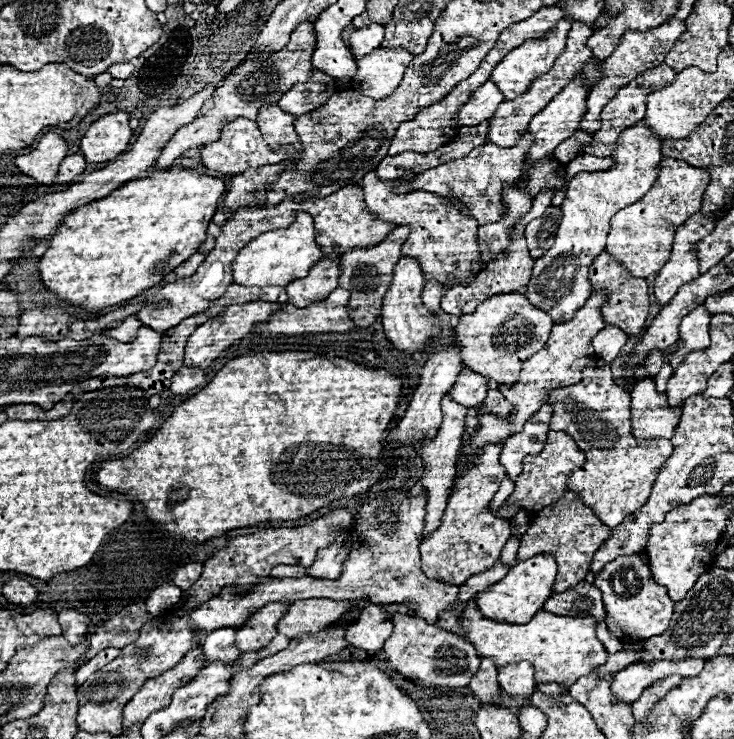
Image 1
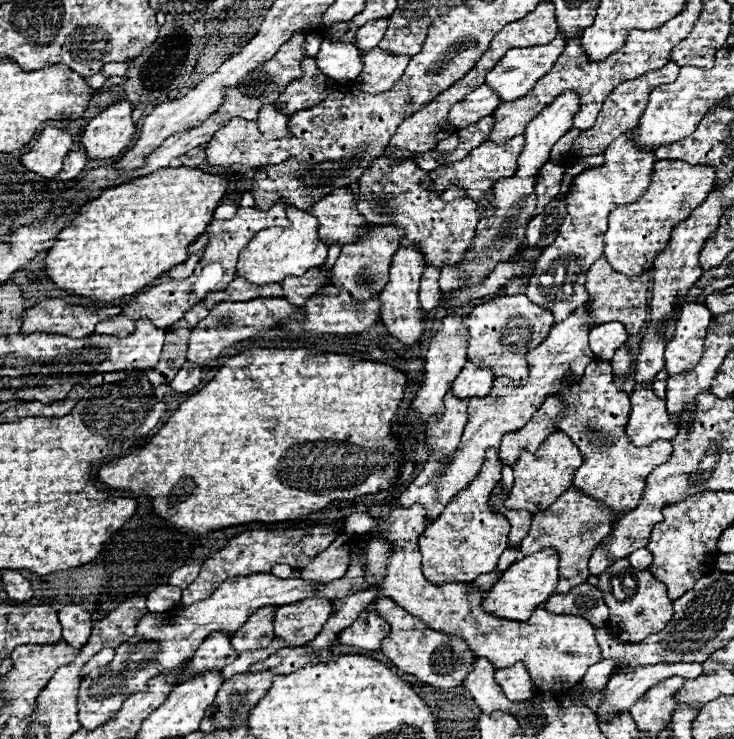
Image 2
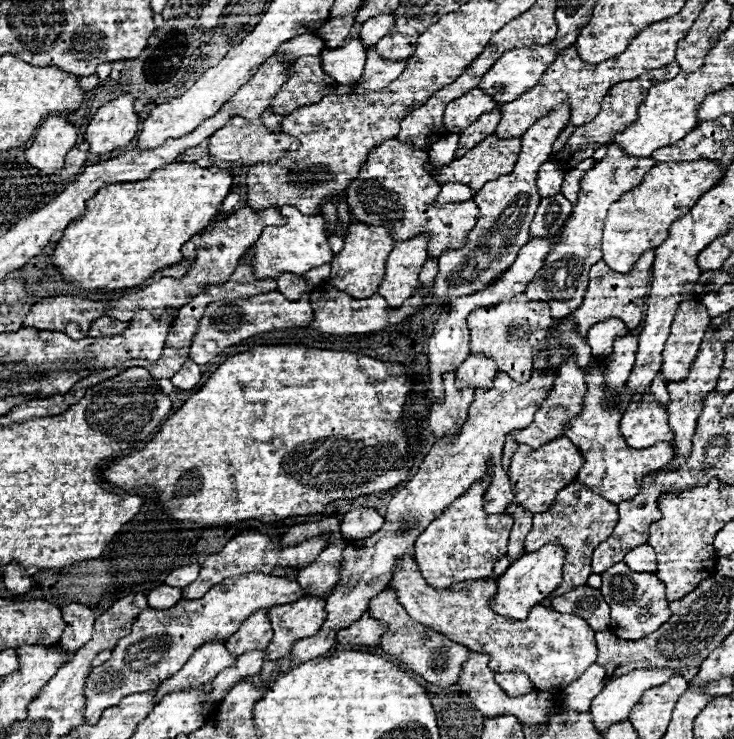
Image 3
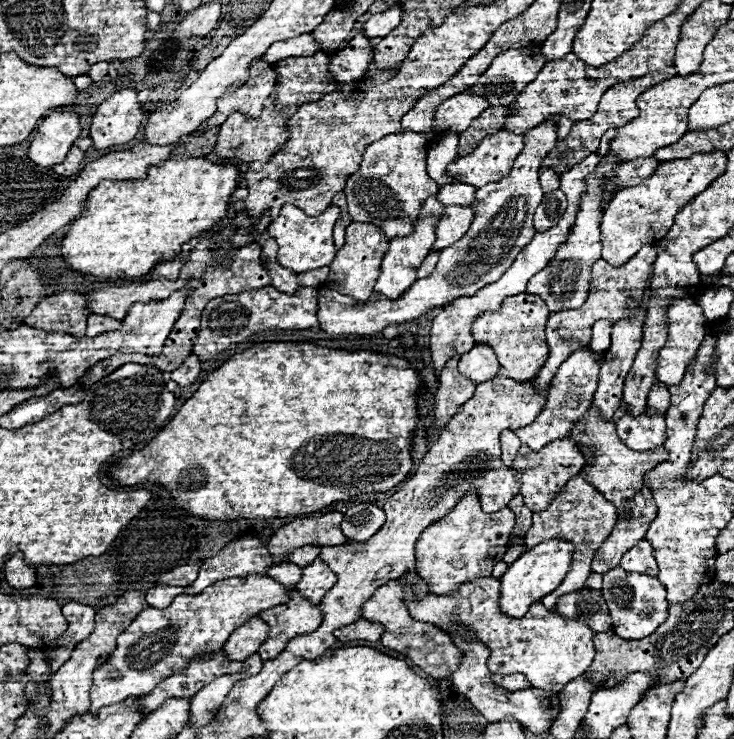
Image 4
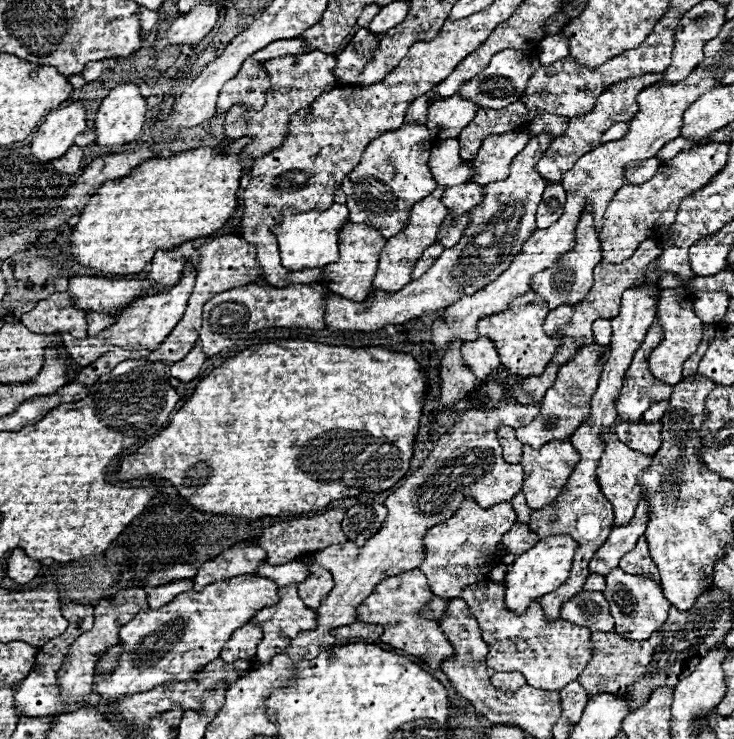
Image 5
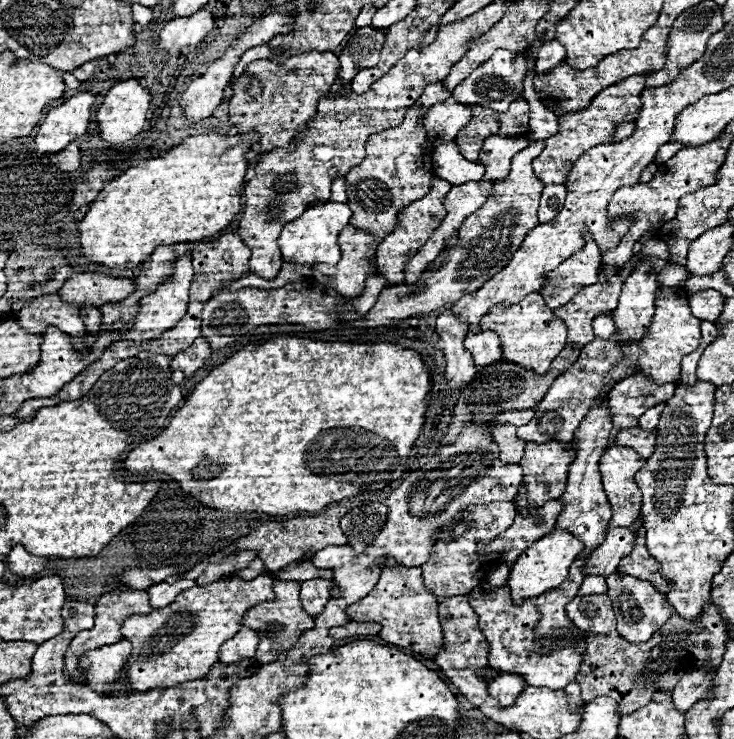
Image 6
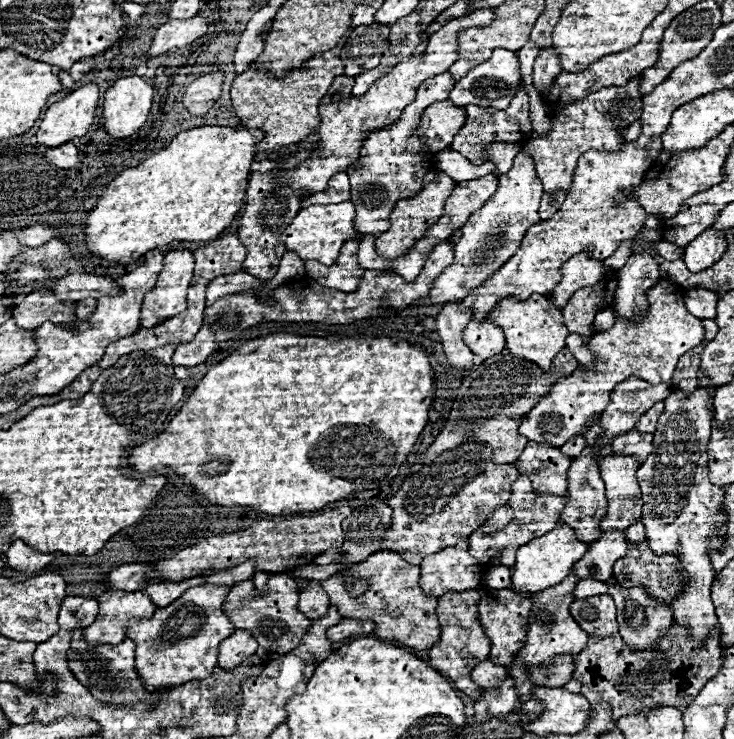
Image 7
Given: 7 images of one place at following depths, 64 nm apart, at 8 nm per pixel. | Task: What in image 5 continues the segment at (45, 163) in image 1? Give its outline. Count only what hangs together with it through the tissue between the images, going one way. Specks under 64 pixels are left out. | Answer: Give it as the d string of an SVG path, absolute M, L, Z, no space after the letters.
M72 102L68 108L52 110L40 124L34 140L32 154L44 164L60 158L74 144L74 138L86 128L84 102Z

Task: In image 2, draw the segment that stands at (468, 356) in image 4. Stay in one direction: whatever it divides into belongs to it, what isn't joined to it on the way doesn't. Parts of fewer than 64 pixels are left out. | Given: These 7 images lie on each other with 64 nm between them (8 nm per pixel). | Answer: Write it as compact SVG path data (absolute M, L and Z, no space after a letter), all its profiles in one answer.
M466 362L462 372L458 374L458 378L452 384L452 392L456 394L456 398L460 400L470 400L470 398L484 398L490 394L492 388L492 372L488 368L478 368L472 362Z

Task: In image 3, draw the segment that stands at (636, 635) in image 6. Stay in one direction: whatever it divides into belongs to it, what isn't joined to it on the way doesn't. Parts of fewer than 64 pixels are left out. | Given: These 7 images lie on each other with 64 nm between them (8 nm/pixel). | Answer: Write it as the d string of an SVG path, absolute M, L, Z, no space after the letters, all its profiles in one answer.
M618 562L616 566L608 568L602 574L602 586L600 592L604 594L604 600L610 604L610 630L622 638L622 640L640 640L652 632L656 632L664 622L670 618L668 600L664 594L664 584L654 574L636 574L634 570L628 570L624 562Z

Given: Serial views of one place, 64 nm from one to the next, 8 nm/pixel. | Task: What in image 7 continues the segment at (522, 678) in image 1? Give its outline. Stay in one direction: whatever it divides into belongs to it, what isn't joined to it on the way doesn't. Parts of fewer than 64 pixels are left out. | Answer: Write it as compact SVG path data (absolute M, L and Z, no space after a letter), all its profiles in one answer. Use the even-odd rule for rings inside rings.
M508 676L496 690L484 692L484 698L474 704L474 710L476 710L474 718L484 722L484 720L490 720L496 716L504 716L516 706L516 702L518 702L516 684L512 682L512 676ZM490 712L494 712L494 714L490 714Z

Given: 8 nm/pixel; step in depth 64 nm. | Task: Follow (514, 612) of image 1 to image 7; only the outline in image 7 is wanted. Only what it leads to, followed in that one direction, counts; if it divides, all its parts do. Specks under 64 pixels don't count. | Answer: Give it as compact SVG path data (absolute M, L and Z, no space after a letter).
M558 524L552 532L534 538L516 552L516 564L512 572L512 590L520 594L538 594L550 586L560 584L572 570L572 566L588 552L588 546L580 542L574 530L566 524Z

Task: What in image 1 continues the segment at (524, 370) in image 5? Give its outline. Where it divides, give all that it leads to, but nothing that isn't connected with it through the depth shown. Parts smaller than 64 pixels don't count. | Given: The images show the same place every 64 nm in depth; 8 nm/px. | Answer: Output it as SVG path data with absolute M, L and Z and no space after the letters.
M494 294L484 300L474 314L460 316L454 326L454 342L466 368L484 374L490 382L512 386L520 376L522 364L544 346L552 326L552 318L532 306L524 294Z

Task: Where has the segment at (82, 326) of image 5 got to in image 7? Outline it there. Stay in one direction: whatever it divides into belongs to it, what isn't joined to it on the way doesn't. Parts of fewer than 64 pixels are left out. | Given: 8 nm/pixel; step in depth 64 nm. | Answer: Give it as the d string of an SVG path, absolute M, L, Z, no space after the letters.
M34 292L22 298L22 302L14 308L12 318L22 330L34 330L44 322L54 322L60 326L72 328L76 322L74 316L76 304L72 302L58 302L52 292Z

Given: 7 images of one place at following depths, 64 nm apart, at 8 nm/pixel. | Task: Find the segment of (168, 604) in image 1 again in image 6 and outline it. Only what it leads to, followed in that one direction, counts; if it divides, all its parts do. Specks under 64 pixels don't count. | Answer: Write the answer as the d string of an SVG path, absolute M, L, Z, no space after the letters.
M178 578L178 580L172 580L172 582L160 582L160 584L154 584L148 588L148 594L150 594L150 606L152 608L164 608L168 604L172 604L172 600L192 588L196 582L192 580L186 580L186 578Z

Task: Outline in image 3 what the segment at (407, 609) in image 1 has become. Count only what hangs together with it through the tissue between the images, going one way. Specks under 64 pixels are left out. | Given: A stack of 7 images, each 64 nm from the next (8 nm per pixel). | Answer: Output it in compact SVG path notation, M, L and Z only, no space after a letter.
M366 610L356 624L352 624L352 626L348 626L348 628L344 628L344 630L338 630L336 640L338 640L340 644L378 646L382 634L386 634L386 632L388 632L388 626L384 626L380 620L372 618L370 612Z

